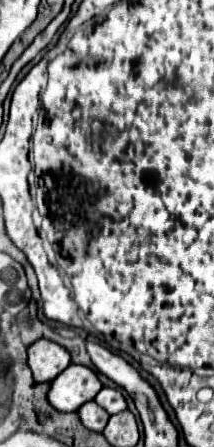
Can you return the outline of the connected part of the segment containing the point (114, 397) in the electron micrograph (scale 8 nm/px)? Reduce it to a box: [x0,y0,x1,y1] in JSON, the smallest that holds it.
[95,387,127,415]

